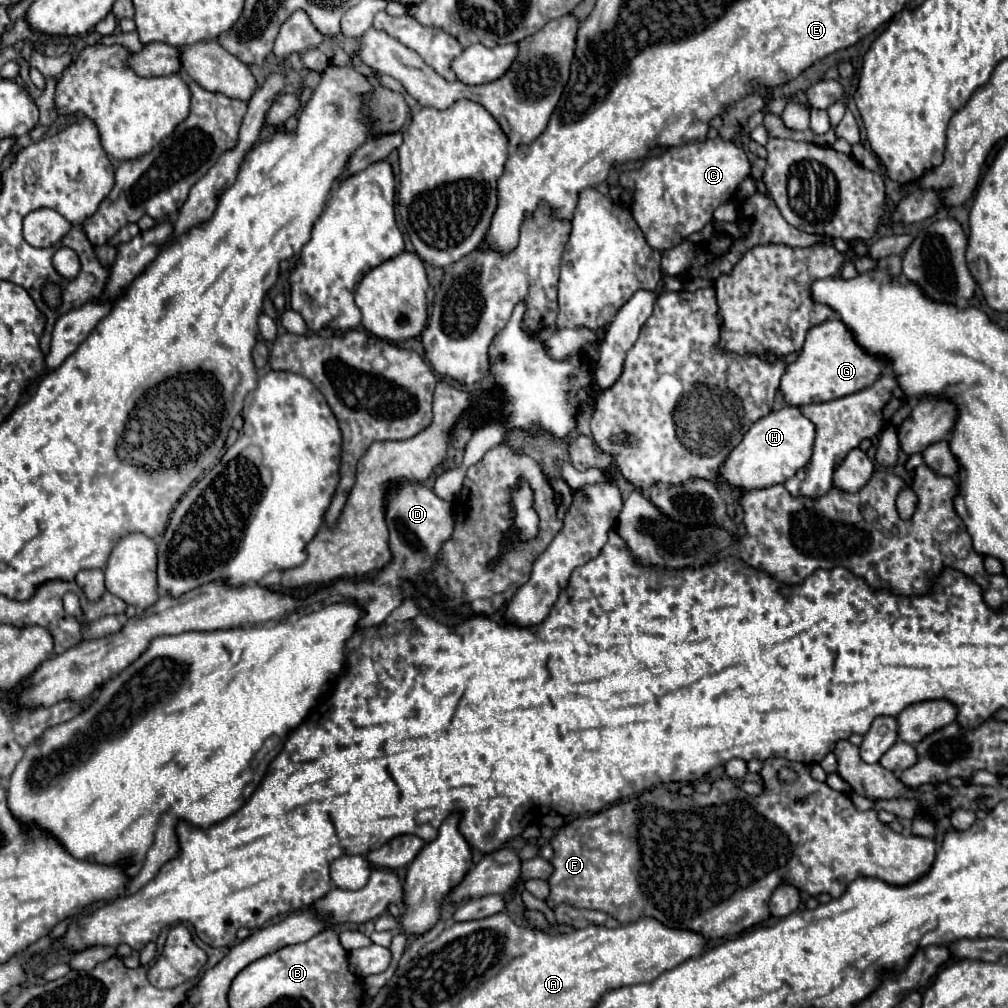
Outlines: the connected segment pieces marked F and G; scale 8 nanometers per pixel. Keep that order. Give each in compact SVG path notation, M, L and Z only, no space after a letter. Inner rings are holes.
M774 758L774 770L764 766L760 774L766 780L764 794L760 794L760 796L748 796L738 786L734 786L734 782L730 782L730 780L716 780L708 794L698 794L696 792L692 796L670 792L668 788L658 786L658 788L652 788L652 790L644 790L640 794L640 798L632 798L628 802L614 804L614 806L610 806L610 808L606 808L606 810L602 810L598 814L592 814L592 816L586 816L586 818L576 818L574 822L562 826L556 832L556 836L550 840L550 846L554 848L554 856L550 860L550 864L554 866L554 872L548 878L550 894L546 898L546 904L550 908L556 908L558 904L566 903L568 906L576 906L578 909L600 910L600 912L606 912L606 914L614 916L622 924L654 916L654 920L658 920L660 924L664 924L668 928L692 930L692 932L702 934L706 940L720 940L720 938L726 938L726 936L736 936L736 934L740 934L740 932L744 932L744 930L748 930L748 928L752 928L756 924L762 924L768 918L772 918L770 910L768 910L770 894L774 892L774 888L778 884L782 884L786 880L792 882L798 890L812 894L812 896L830 894L832 898L840 898L840 894L844 894L844 890L850 886L850 882L854 882L858 876L860 878L878 878L878 880L882 880L886 884L892 884L892 886L906 886L906 884L912 884L912 882L920 880L924 874L930 872L930 868L932 868L932 864L936 860L936 846L934 846L932 840L920 838L920 836L902 836L902 834L892 832L886 824L882 824L878 820L876 810L858 812L846 794L828 788L824 782L816 782L810 776L806 764L800 764L800 762L788 764L786 758ZM780 766L792 768L798 774L798 778L794 782L782 782L778 778Z
M826 320L824 324L808 330L798 360L788 364L788 370L782 376L780 390L784 394L784 402L790 406L828 402L872 386L882 376L886 366L888 362L884 358L868 354L856 342L856 338L852 338L852 332L848 326L844 326L842 320Z

